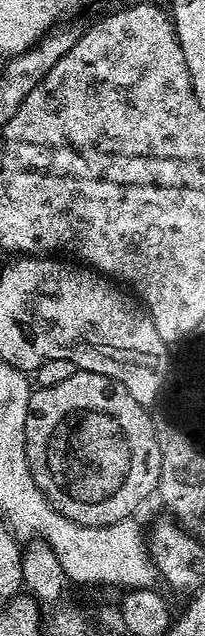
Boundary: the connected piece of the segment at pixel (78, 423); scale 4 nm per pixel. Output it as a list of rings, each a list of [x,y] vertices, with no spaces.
[[[79,371],[66,379],[64,383],[55,383],[55,387],[37,387],[29,394],[29,406],[27,407],[27,423],[25,424],[25,450],[27,451],[27,463],[31,475],[35,479],[37,489],[43,491],[43,495],[54,509],[57,509],[67,519],[71,519],[80,525],[87,527],[103,527],[111,523],[128,521],[134,516],[133,512],[148,499],[149,496],[158,492],[161,483],[161,452],[157,442],[158,426],[153,426],[149,418],[150,410],[146,406],[135,403],[127,391],[115,379],[98,373]]]

